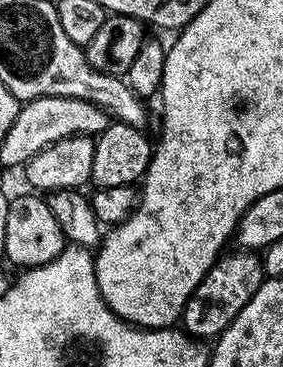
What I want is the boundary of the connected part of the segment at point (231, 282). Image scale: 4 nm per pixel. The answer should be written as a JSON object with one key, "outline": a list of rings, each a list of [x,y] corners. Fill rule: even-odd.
{"outline":[[[251,251],[234,252],[231,254],[228,252],[226,255],[220,256],[219,260],[215,262],[215,266],[205,275],[205,279],[201,279],[201,283],[193,291],[193,295],[187,300],[187,306],[183,309],[182,328],[196,339],[207,339],[203,337],[218,338],[220,333],[227,330],[229,323],[233,323],[233,319],[237,319],[241,307],[245,307],[245,303],[249,303],[249,299],[253,299],[257,287],[261,287],[261,283],[265,280],[262,256]]]}

